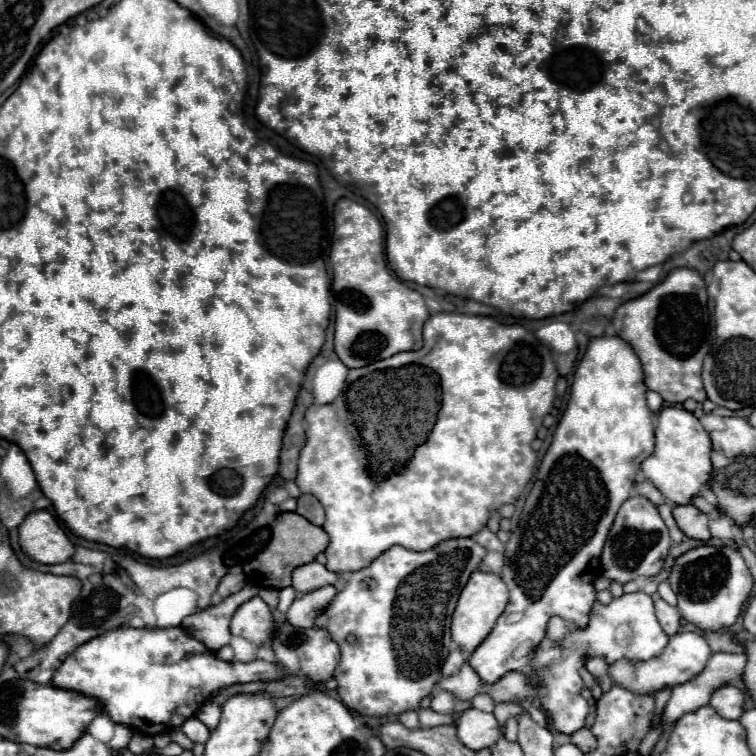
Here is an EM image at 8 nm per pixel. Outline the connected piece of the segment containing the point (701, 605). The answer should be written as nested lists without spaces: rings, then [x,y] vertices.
[[[708,544],[678,556],[668,580],[678,594],[678,610],[682,618],[708,632],[718,632],[736,622],[754,584],[750,570],[736,548],[716,548]]]

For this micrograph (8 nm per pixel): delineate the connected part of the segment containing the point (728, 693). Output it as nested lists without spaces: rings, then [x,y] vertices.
[[[722,686],[720,690],[714,692],[710,706],[728,720],[736,720],[742,716],[744,712],[744,702],[746,702],[746,694],[744,690],[736,688],[736,686]]]

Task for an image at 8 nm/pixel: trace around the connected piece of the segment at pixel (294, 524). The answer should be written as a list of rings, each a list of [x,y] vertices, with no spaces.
[[[280,512],[274,520],[272,538],[268,546],[250,560],[250,570],[260,572],[264,578],[268,578],[274,584],[274,588],[284,588],[284,586],[290,586],[292,570],[296,566],[312,562],[316,554],[326,550],[326,546],[328,546],[328,534],[320,526],[310,524],[304,516],[296,512]]]

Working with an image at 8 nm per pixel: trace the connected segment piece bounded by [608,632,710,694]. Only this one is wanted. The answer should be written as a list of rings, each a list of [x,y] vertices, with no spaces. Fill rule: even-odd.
[[[678,632],[670,638],[670,644],[666,646],[662,656],[652,658],[648,662],[638,662],[638,664],[630,664],[626,660],[620,660],[608,668],[608,674],[610,674],[612,682],[616,682],[624,688],[628,688],[636,694],[648,694],[648,692],[658,692],[664,686],[676,686],[676,684],[692,680],[694,676],[698,676],[704,670],[708,658],[710,658],[710,646],[702,634]]]

